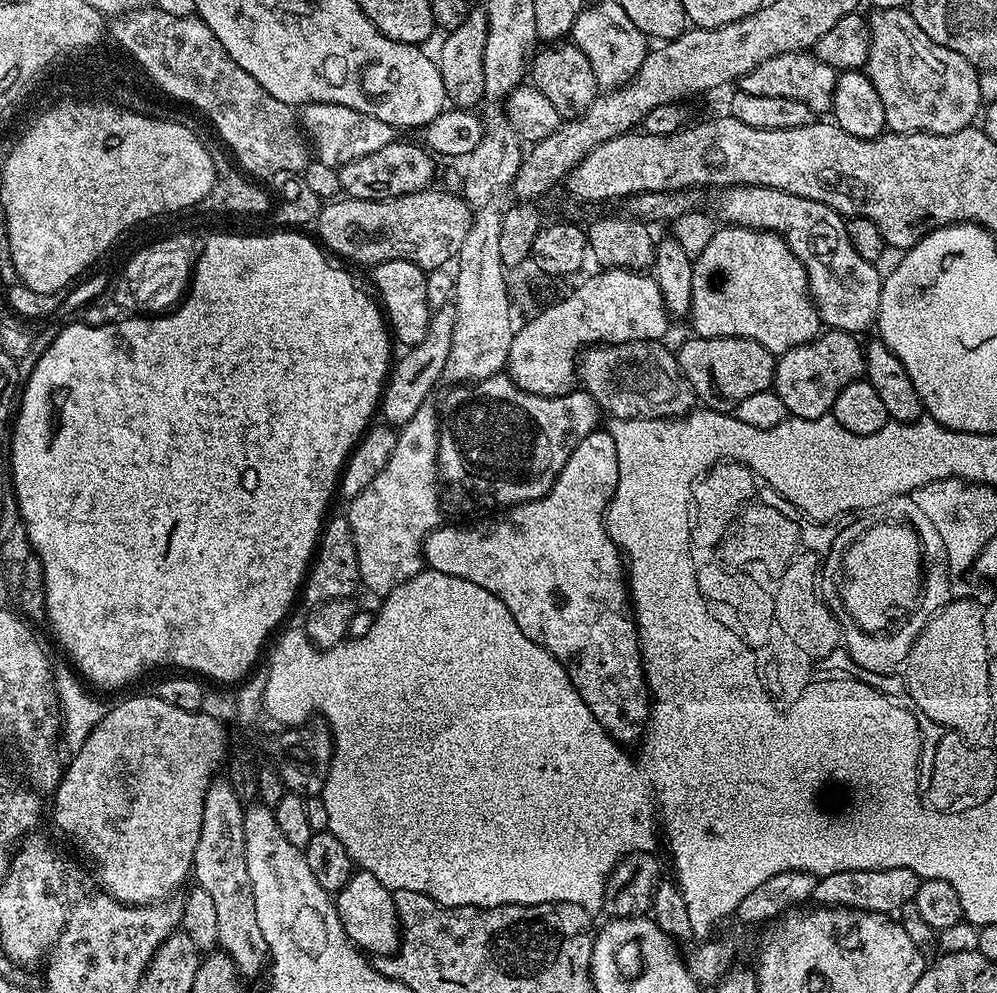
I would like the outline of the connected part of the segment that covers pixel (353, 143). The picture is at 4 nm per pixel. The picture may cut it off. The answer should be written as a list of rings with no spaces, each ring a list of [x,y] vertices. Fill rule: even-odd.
[[[337,103],[302,104],[296,113],[301,131],[311,142],[317,159],[324,165],[335,168],[395,143],[398,134],[397,129],[389,123],[382,122],[372,115],[362,114],[361,111],[352,110],[348,106],[338,106]]]

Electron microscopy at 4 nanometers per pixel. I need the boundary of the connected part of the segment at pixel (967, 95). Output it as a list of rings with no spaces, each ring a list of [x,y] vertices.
[[[878,8],[868,16],[870,26],[870,54],[866,65],[866,75],[878,90],[882,106],[886,110],[888,132],[929,132],[930,134],[954,134],[969,127],[972,120],[981,115],[980,72],[962,54],[938,46],[914,22],[908,8]]]

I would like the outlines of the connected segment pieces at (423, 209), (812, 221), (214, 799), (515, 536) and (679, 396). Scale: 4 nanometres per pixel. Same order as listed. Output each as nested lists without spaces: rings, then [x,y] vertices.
[[[432,191],[393,196],[390,200],[333,199],[321,207],[317,216],[317,237],[327,251],[358,264],[410,261],[425,272],[445,267],[460,253],[472,225],[472,210],[463,195]]]
[[[733,186],[723,189],[716,200],[714,216],[721,225],[737,228],[755,228],[762,232],[775,232],[790,246],[794,258],[802,262],[808,279],[808,294],[816,303],[816,313],[820,316],[820,323],[825,329],[837,332],[851,332],[861,334],[876,323],[876,316],[880,313],[880,299],[882,298],[882,272],[876,269],[873,261],[861,258],[858,250],[850,246],[850,238],[846,234],[846,220],[840,213],[822,202],[814,202],[810,198],[802,198],[798,194],[786,194],[786,190],[774,190],[766,186]]]
[[[228,778],[213,779],[208,786],[208,793],[204,799],[202,810],[202,830],[198,834],[198,846],[194,850],[192,872],[195,883],[214,902],[218,909],[218,948],[231,958],[241,977],[256,976],[265,971],[266,961],[269,959],[268,943],[262,938],[262,929],[258,927],[258,910],[254,910],[254,886],[250,886],[250,870],[246,870],[246,838],[244,837],[245,805],[240,805],[237,789],[232,786]]]
[[[597,430],[591,432],[586,438],[582,438],[582,442],[578,442],[574,454],[570,454],[566,466],[562,466],[554,486],[545,496],[537,500],[527,500],[525,504],[509,507],[505,511],[508,513],[501,520],[494,521],[493,524],[476,524],[473,528],[463,528],[460,524],[441,523],[440,527],[434,529],[424,539],[424,563],[433,572],[466,578],[466,582],[474,582],[474,586],[482,586],[482,590],[490,590],[490,594],[497,596],[506,606],[506,610],[510,610],[520,635],[532,641],[537,649],[549,652],[562,665],[564,674],[570,678],[570,682],[578,690],[582,702],[586,702],[590,714],[594,714],[594,718],[615,740],[627,742],[627,740],[634,739],[636,735],[636,739],[641,735],[641,725],[649,719],[650,693],[640,655],[640,632],[630,607],[630,593],[626,583],[626,564],[622,559],[620,549],[616,547],[616,543],[608,536],[606,513],[608,511],[608,503],[615,493],[616,477],[614,475],[614,449],[611,431],[604,430],[603,432],[603,430]]]
[[[659,340],[625,344],[598,344],[583,349],[578,360],[578,380],[594,398],[601,413],[617,420],[679,418],[697,407],[688,380],[680,373],[673,349]]]

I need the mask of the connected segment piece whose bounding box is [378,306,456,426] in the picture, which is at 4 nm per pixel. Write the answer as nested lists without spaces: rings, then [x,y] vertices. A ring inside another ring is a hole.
[[[445,306],[437,308],[431,313],[428,321],[428,329],[422,338],[422,342],[411,345],[408,352],[400,361],[395,361],[394,367],[386,377],[384,391],[378,405],[378,412],[389,425],[403,426],[418,414],[418,410],[424,404],[429,403],[432,391],[436,383],[441,383],[446,358],[450,358],[450,342],[454,334],[454,322],[456,321],[455,307]]]

